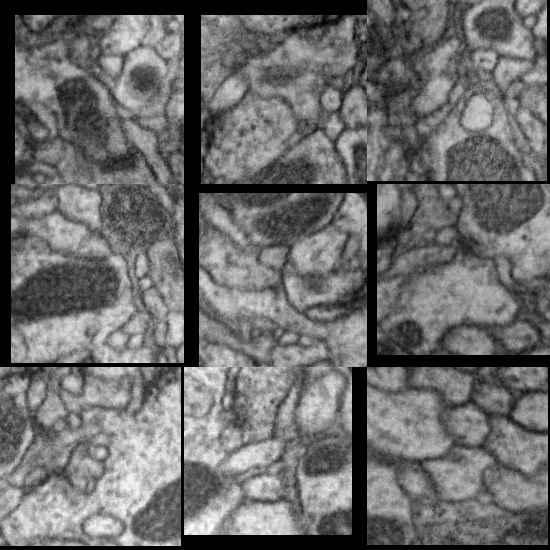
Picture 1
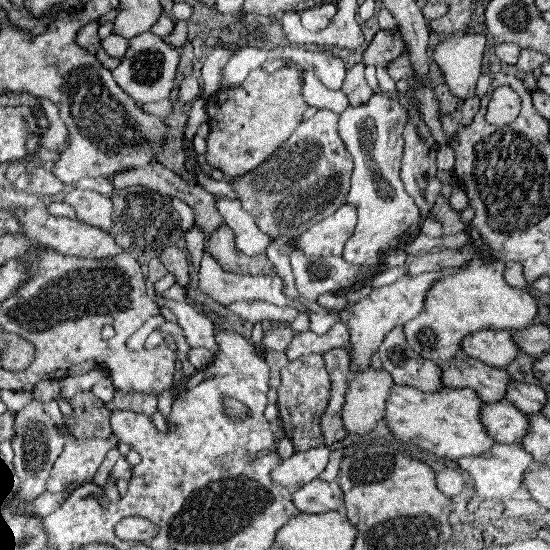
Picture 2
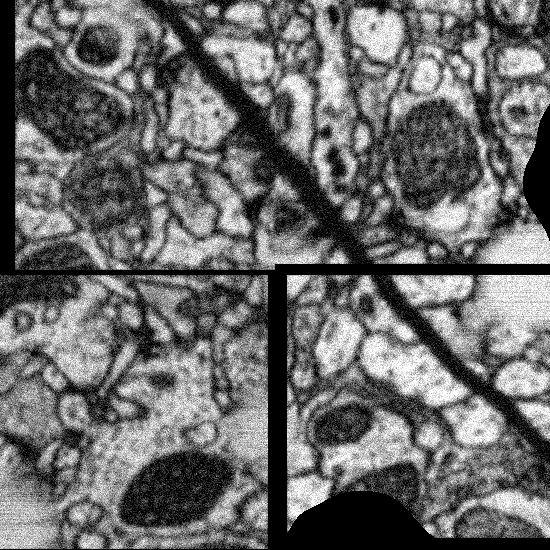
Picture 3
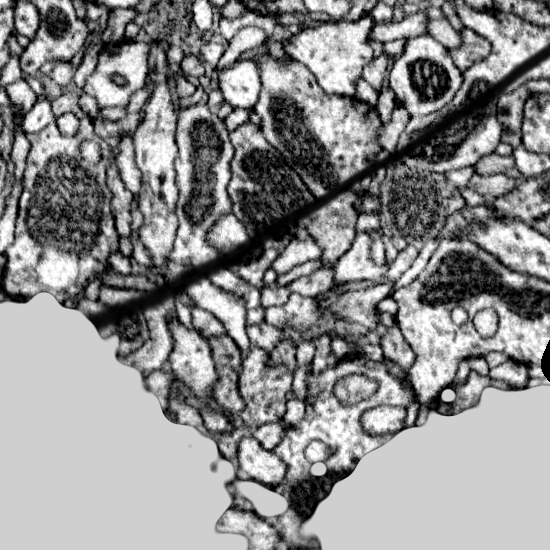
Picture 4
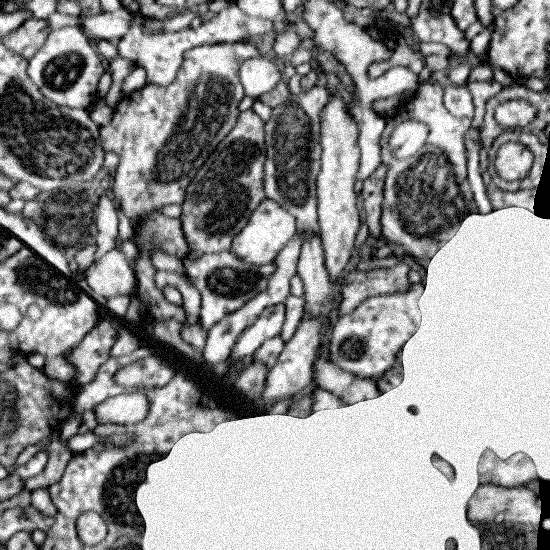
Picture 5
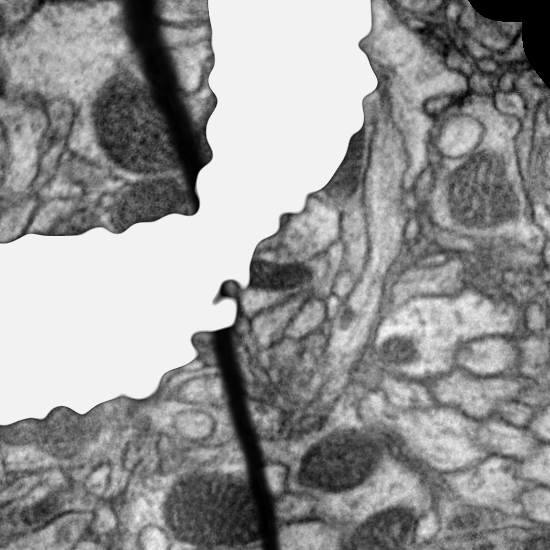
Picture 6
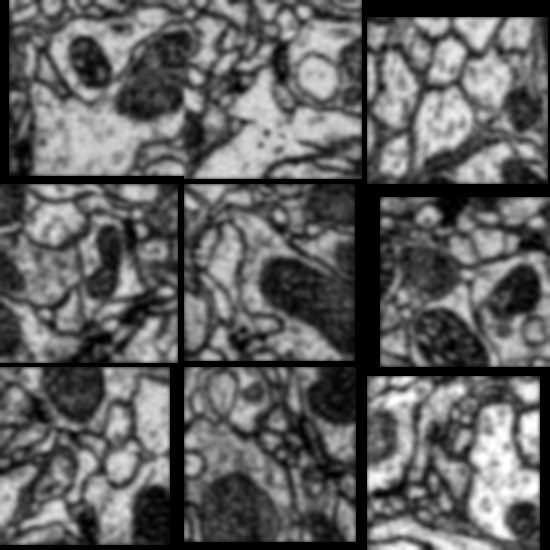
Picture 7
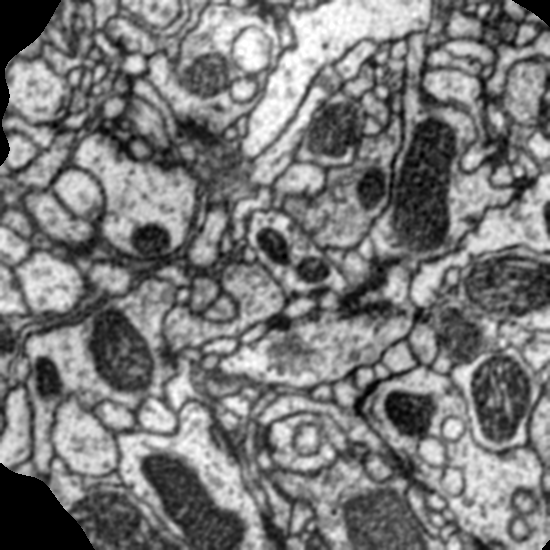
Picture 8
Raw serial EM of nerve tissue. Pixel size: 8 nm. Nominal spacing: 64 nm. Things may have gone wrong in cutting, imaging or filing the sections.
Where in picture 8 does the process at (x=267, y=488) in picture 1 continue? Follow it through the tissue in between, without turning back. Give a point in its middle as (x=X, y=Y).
(x=115, y=417)

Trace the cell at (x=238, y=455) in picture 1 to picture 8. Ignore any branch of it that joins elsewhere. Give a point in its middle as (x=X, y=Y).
(x=155, y=416)

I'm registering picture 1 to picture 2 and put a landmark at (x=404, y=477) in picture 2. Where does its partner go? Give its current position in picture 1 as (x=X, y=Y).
(x=372, y=477)

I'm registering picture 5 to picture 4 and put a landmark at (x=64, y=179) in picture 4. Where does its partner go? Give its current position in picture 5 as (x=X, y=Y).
(x=431, y=168)

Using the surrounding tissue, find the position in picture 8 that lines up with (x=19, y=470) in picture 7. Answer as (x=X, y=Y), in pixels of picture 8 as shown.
(x=237, y=352)

